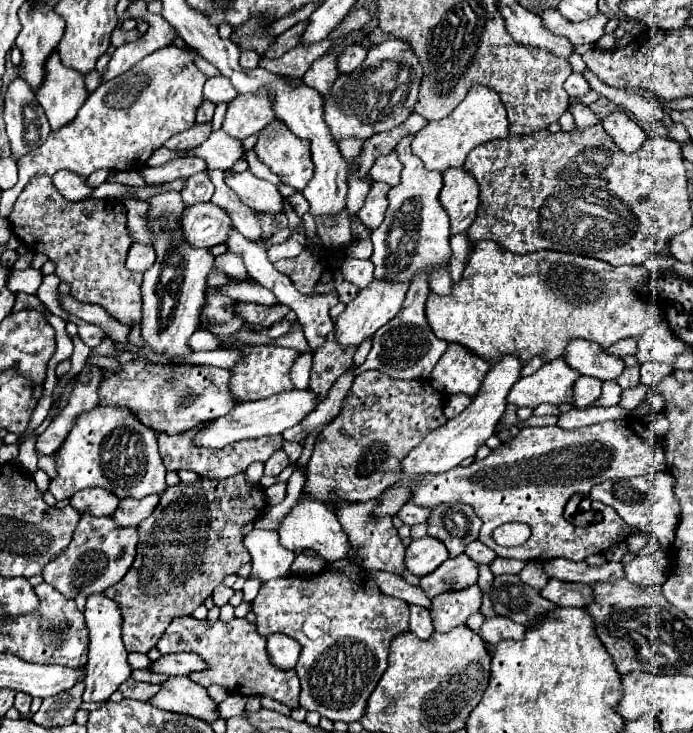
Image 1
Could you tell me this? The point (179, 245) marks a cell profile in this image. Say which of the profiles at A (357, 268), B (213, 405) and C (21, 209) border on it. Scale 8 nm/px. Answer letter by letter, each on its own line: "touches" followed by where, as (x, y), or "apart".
A: apart
B: touches (176, 364)
C: touches (141, 298)

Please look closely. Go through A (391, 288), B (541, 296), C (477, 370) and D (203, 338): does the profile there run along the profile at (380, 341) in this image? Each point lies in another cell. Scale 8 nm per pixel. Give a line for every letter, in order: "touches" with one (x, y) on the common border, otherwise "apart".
A: touches (396, 313)
B: touches (429, 324)
C: touches (437, 361)
D: apart

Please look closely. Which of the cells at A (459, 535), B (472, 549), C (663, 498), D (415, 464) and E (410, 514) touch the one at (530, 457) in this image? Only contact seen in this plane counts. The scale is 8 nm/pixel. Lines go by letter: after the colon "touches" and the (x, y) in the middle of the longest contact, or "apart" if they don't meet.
A: touches (469, 505)
B: touches (487, 546)
C: touches (613, 509)
D: touches (431, 473)
E: touches (419, 505)

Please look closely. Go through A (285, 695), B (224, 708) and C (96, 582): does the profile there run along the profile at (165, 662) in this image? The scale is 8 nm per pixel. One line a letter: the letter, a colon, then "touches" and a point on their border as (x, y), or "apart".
A: touches (193, 653)
B: apart
C: apart

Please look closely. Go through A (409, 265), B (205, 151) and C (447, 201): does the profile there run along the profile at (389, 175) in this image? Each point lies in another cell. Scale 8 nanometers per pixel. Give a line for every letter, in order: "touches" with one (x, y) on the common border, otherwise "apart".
A: touches (401, 170)
B: apart
C: apart

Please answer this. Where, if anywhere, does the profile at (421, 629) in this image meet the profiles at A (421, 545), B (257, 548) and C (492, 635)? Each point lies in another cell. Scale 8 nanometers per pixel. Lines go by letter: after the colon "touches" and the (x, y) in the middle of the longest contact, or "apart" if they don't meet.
A: apart
B: apart
C: apart

